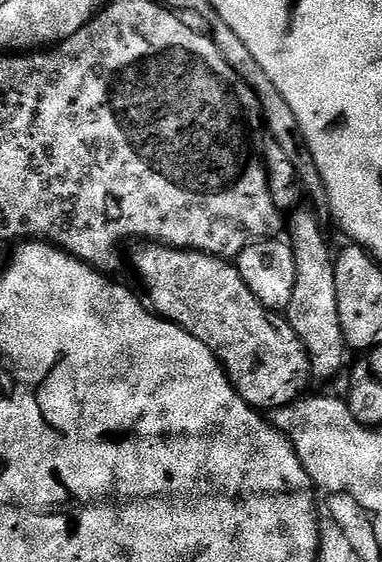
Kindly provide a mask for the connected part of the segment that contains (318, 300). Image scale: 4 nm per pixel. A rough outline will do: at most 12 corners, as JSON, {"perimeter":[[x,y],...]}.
{"perimeter":[[318,213],[287,220],[297,267],[287,319],[329,380],[347,353],[335,252]]}

